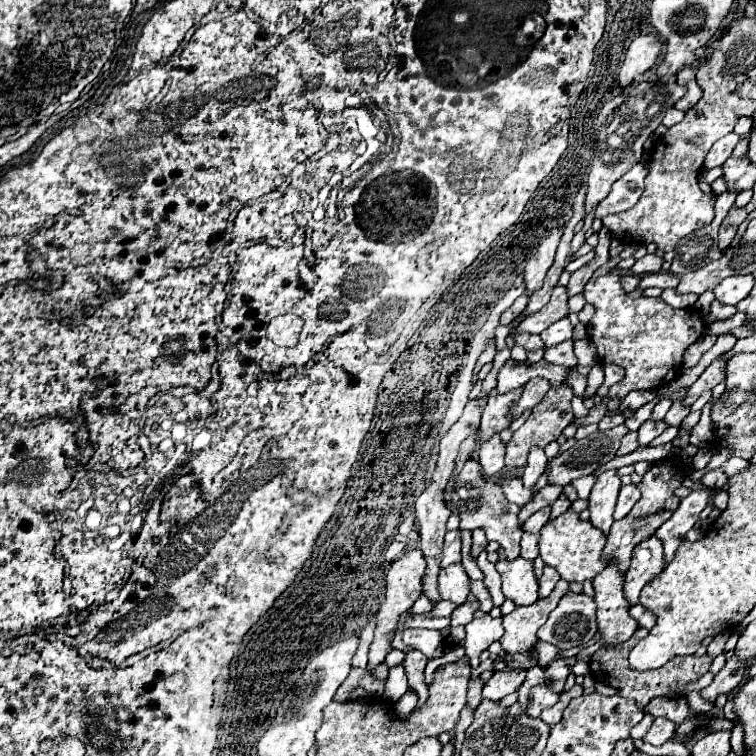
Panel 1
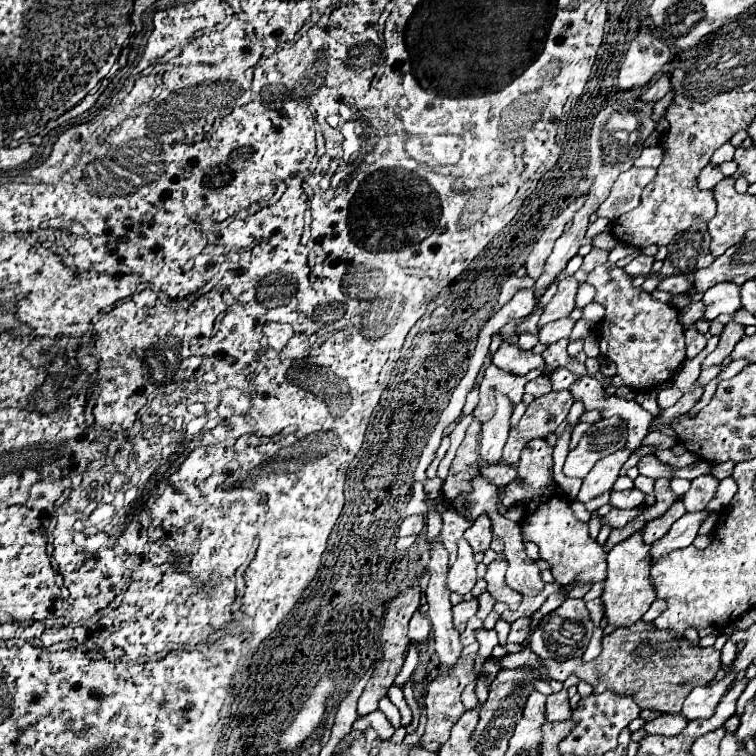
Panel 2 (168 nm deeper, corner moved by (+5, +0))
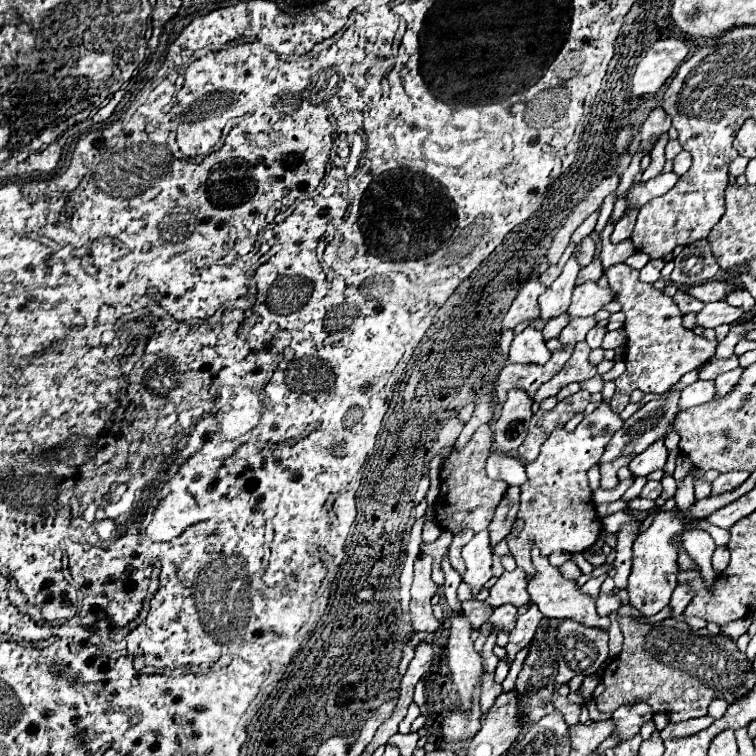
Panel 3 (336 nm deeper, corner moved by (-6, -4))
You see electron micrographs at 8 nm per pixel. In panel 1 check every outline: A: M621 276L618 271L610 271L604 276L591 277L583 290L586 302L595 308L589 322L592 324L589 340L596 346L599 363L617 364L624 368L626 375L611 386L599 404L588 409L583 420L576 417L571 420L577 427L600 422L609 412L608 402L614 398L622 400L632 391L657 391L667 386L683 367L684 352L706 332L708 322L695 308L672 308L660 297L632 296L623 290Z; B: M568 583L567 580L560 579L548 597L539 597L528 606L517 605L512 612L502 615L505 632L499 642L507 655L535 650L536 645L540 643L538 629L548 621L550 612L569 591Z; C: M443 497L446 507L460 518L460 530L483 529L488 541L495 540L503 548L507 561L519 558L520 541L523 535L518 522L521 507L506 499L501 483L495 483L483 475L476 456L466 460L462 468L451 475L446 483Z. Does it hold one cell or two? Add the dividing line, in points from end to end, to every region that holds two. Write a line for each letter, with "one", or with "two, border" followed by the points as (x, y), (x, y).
A: one
B: one
C: one

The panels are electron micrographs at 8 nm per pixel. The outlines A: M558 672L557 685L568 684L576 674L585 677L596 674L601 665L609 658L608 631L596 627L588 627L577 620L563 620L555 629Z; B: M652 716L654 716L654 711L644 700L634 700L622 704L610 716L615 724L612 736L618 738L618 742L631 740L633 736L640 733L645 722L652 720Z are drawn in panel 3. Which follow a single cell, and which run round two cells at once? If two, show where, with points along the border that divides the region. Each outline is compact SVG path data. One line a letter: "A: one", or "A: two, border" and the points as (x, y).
A: one
B: one

